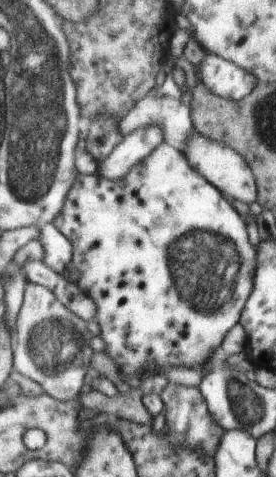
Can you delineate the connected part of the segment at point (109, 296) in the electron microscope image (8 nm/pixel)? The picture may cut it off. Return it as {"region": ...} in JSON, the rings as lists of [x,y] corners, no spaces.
{"region":[[[165,141],[119,180],[111,180],[101,174],[80,173],[79,178],[73,183],[65,199],[64,209],[54,223],[74,246],[72,266],[80,273],[79,288],[85,291],[97,305],[94,327],[97,334],[104,338],[105,352],[116,363],[120,377],[130,379],[137,376],[143,380],[163,373],[158,372],[158,369],[168,369],[170,366],[201,368],[211,358],[211,354],[221,348],[229,330],[240,322],[246,302],[256,284],[258,249],[249,240],[247,224],[242,214],[239,214],[231,203],[232,201],[225,194],[213,186],[213,183],[188,161],[183,151],[177,150]]]}

